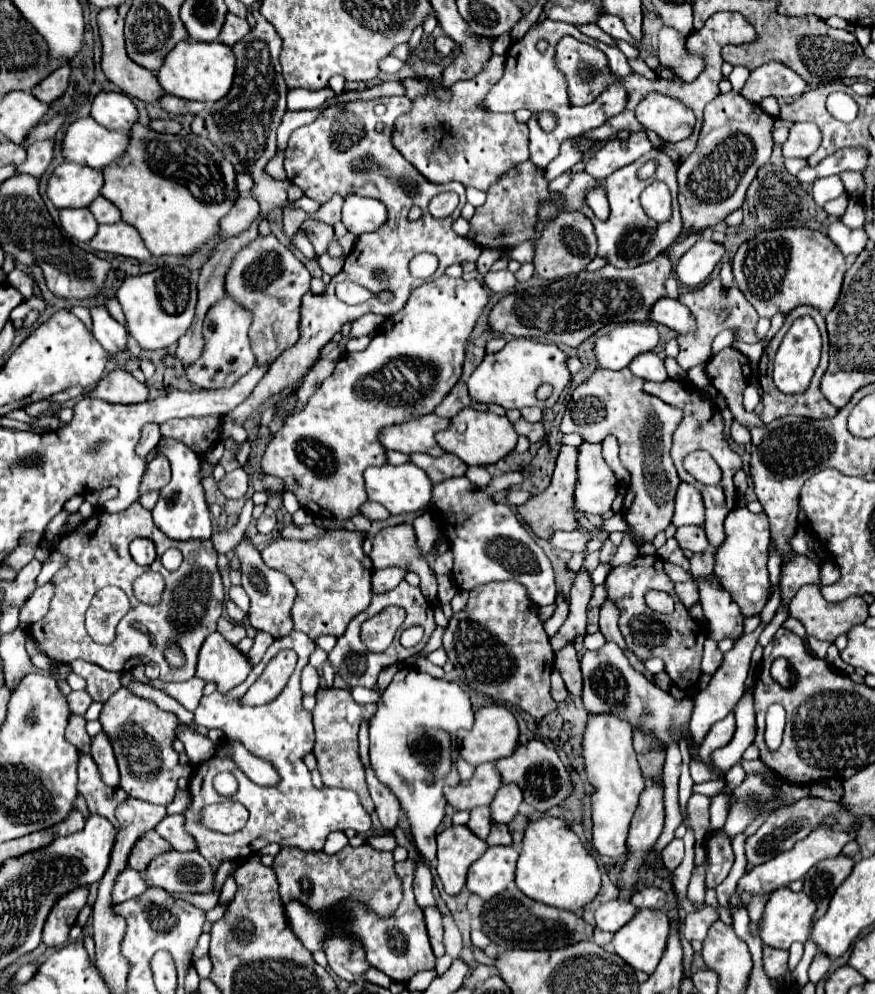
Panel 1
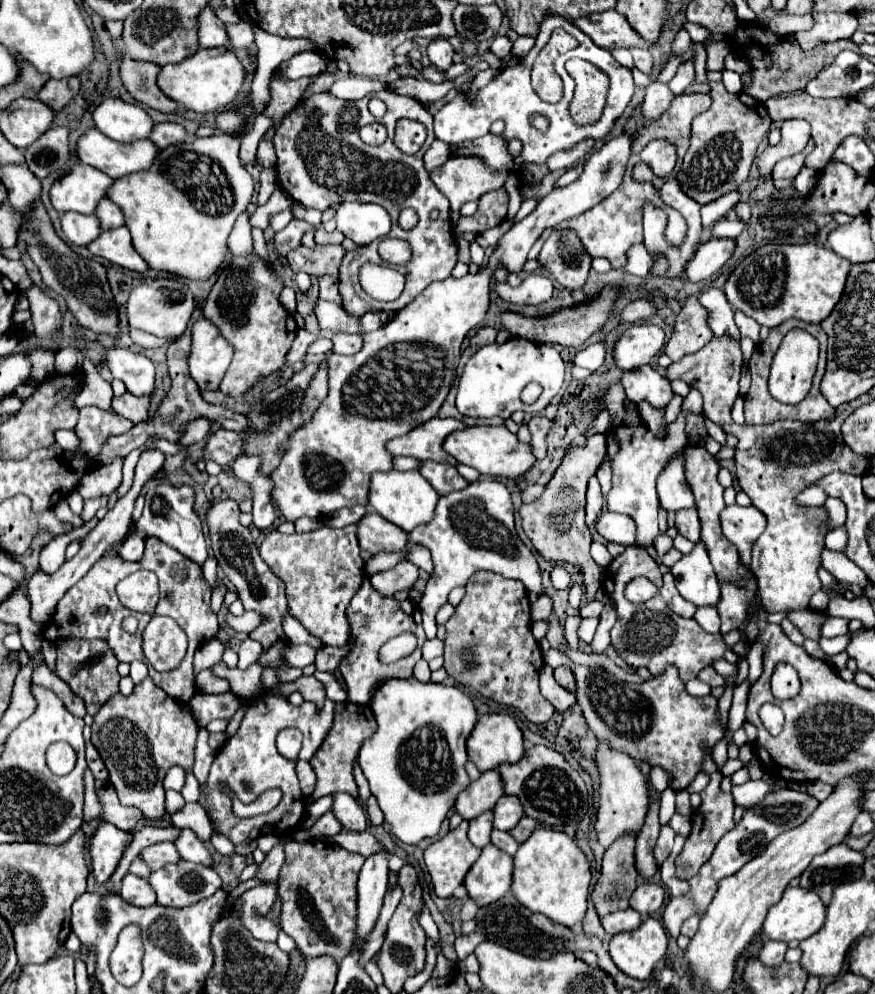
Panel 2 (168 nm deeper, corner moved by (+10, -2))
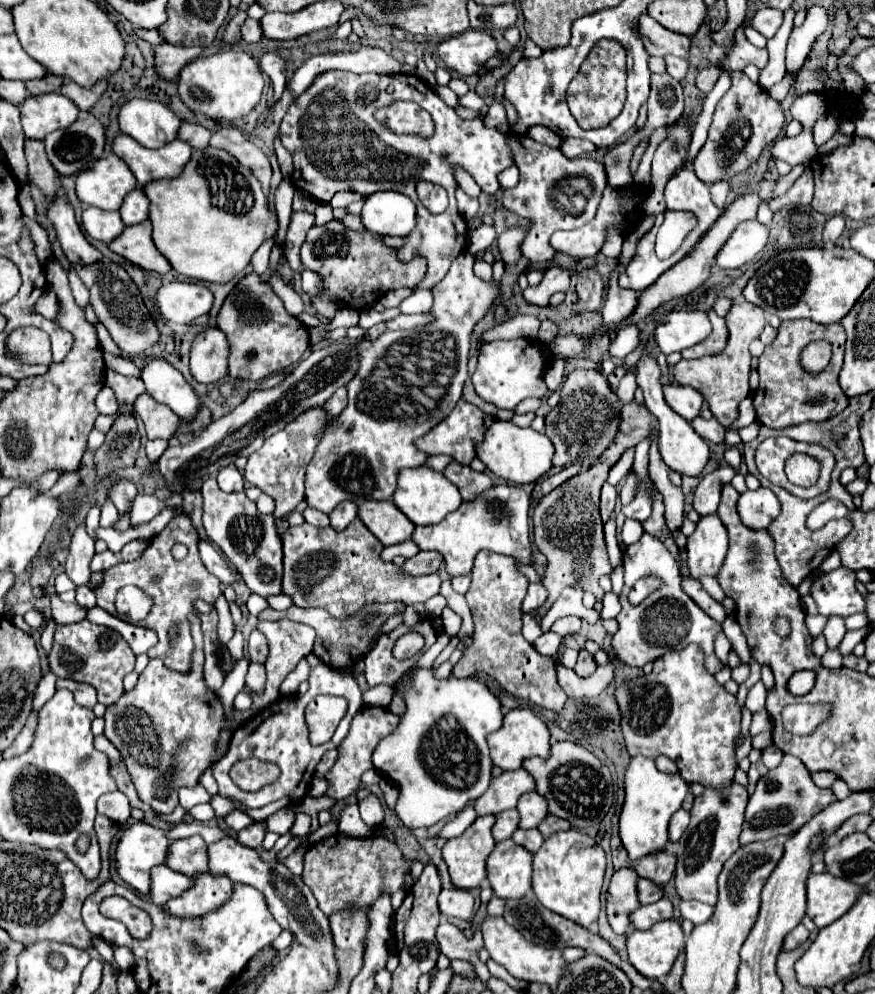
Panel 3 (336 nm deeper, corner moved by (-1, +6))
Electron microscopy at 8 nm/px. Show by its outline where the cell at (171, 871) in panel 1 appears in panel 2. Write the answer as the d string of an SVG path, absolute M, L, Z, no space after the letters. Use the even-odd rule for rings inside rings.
M188 861L166 865L164 869L154 871L148 881L160 897L160 905L176 909L190 907L222 887L222 879L214 869Z

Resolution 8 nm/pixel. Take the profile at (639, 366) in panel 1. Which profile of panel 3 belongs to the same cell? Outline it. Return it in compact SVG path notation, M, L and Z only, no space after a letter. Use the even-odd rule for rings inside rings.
M673 383L663 385L663 397L667 405L687 421L699 415L699 409L703 403L703 395L687 385L673 385Z

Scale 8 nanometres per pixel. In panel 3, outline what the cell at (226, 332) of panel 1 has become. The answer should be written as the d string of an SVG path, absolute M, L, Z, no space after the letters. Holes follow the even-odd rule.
M209 327L193 339L191 373L199 383L219 383L229 375L229 339L219 327Z

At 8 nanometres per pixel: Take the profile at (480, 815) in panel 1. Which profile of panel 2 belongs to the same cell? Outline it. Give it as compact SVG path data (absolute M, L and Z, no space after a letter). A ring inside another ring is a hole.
M492 811L482 813L480 817L470 821L470 831L468 831L468 839L476 845L476 847L484 847L490 843L490 833L492 833Z

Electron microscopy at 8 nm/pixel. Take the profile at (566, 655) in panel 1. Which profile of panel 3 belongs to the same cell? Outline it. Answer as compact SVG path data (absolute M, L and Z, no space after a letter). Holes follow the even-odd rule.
M581 649L581 651L579 651L577 665L575 665L575 669L573 669L573 671L575 671L579 677L589 677L589 675L595 671L595 667L597 667L597 663L593 661L591 653L587 653L585 649Z

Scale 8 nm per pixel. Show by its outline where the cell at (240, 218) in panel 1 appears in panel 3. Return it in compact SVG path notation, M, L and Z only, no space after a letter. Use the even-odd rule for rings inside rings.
M267 237L261 247L255 251L253 259L251 259L251 267L253 271L257 271L259 275L263 275L269 267L269 253L271 253L271 247L273 247L273 237Z

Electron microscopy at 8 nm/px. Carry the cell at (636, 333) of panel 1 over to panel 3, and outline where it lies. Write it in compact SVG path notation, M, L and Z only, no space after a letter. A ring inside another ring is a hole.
M671 311L653 331L659 349L669 355L685 347L693 347L711 331L705 311Z

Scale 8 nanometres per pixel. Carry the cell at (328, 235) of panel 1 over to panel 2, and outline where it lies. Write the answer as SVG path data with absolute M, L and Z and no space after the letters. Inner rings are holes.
M292 219L282 231L276 233L276 237L274 237L276 251L278 251L282 257L286 257L288 251L292 251L292 249L296 249L296 247L300 245L300 239L302 239L302 235L304 235L308 229L312 229L310 223L306 223L306 221L302 221L302 219Z

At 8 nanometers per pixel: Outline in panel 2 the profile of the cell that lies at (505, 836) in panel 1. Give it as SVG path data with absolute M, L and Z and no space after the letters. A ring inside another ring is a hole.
M492 831L492 843L498 847L498 849L502 849L502 851L506 851L506 853L510 853L510 855L516 855L516 851L518 851L518 843L514 841L514 837L510 835L510 833L506 833L506 831Z

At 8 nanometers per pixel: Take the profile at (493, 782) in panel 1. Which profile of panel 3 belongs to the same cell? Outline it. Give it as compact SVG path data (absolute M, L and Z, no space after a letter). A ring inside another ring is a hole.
M525 769L505 771L499 777L491 779L489 789L475 801L475 811L477 815L495 815L503 809L513 809L517 805L517 799L533 789L533 777Z

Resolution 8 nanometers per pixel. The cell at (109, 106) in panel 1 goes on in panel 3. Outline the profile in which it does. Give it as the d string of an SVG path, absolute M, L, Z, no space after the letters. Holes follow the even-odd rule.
M131 99L119 109L119 129L145 147L163 147L175 139L181 119L159 101Z

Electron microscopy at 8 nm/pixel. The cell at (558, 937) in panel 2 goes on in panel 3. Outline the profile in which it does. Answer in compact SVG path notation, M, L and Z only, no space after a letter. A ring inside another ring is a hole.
M531 891L521 899L509 899L507 905L505 905L503 919L511 927L515 927L527 941L541 945L541 947L547 947L547 949L565 949L565 947L583 947L585 949L585 947L589 947L589 939L595 937L593 933L589 933L581 925L545 909Z

